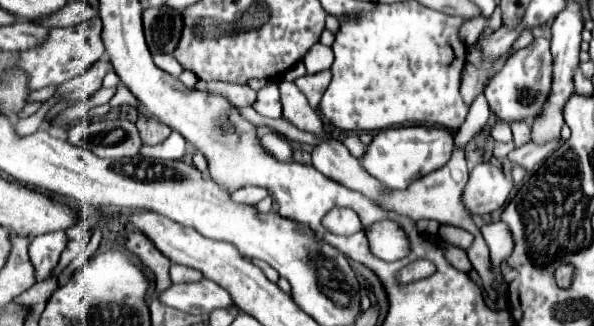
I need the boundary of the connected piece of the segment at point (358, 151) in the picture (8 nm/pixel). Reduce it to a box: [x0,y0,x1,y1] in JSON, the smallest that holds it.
[343,136,367,158]

